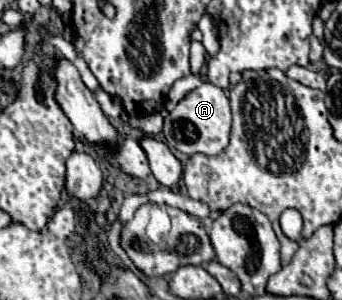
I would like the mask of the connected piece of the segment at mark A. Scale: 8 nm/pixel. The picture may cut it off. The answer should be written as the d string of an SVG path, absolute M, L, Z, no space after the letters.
M204 81L200 87L186 93L186 97L180 99L178 105L168 113L168 117L164 119L162 133L168 147L176 147L180 153L218 155L228 145L230 123L232 123L232 113L226 93L220 87L212 85L210 81Z

